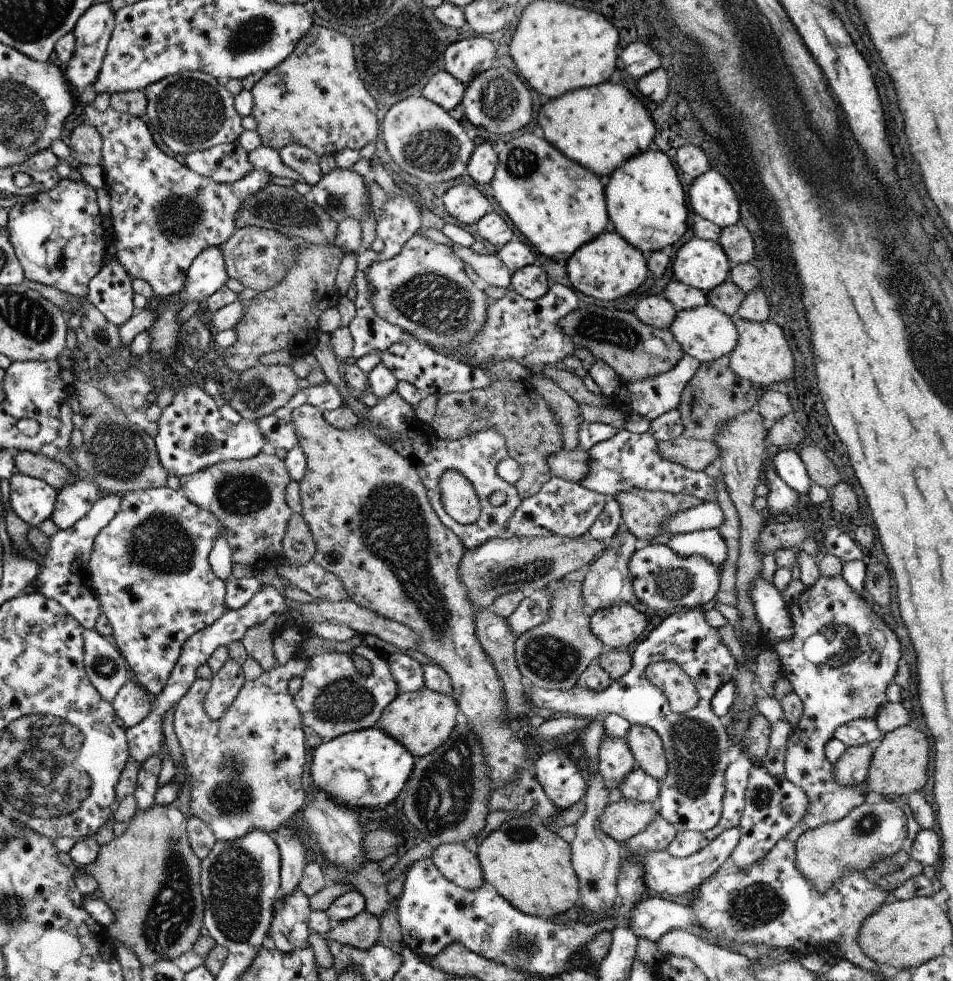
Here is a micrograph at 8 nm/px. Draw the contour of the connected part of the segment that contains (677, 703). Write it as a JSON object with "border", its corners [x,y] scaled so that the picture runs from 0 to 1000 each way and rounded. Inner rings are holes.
{"border":[[[684,675],[678,679],[676,687],[682,696],[697,705],[705,726],[717,727],[730,720],[733,707],[721,682],[707,675]]]}

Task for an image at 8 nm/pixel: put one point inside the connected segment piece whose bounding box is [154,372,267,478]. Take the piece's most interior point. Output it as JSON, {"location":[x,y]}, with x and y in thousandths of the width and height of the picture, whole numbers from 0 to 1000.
{"location":[201,443]}

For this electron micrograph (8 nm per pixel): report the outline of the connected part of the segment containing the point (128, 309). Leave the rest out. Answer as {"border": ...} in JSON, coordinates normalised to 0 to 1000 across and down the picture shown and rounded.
{"border":[[[122,259],[115,262],[111,271],[97,283],[90,304],[107,320],[112,321],[115,328],[126,333],[142,320],[139,307],[141,297],[130,269],[122,265]]]}

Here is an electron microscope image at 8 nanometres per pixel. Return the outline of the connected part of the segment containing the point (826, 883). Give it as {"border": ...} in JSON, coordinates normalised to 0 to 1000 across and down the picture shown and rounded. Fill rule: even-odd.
{"border":[[[939,819],[903,820],[879,838],[848,845],[835,855],[835,885],[852,899],[854,907],[867,911],[888,889],[912,889],[919,879],[937,874],[946,865],[952,851],[951,830]]]}

